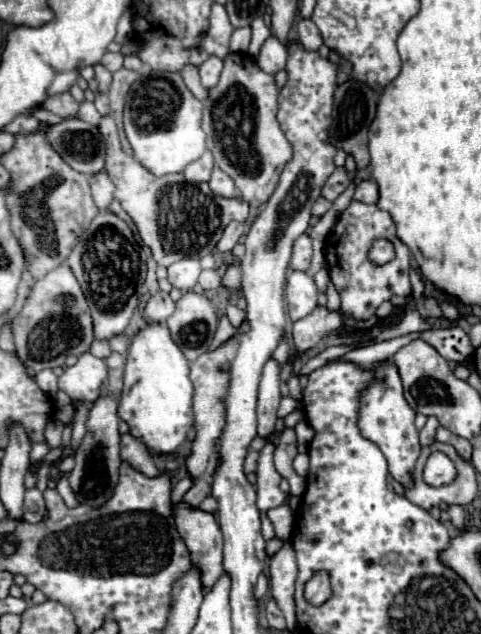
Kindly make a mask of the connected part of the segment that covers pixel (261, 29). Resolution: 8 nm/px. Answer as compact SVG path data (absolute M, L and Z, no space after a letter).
M256 18L256 20L252 22L252 42L250 42L250 48L248 48L248 54L250 54L252 58L258 56L260 46L262 46L262 42L264 42L268 36L270 36L270 30L266 28L264 20L262 20L262 18Z

